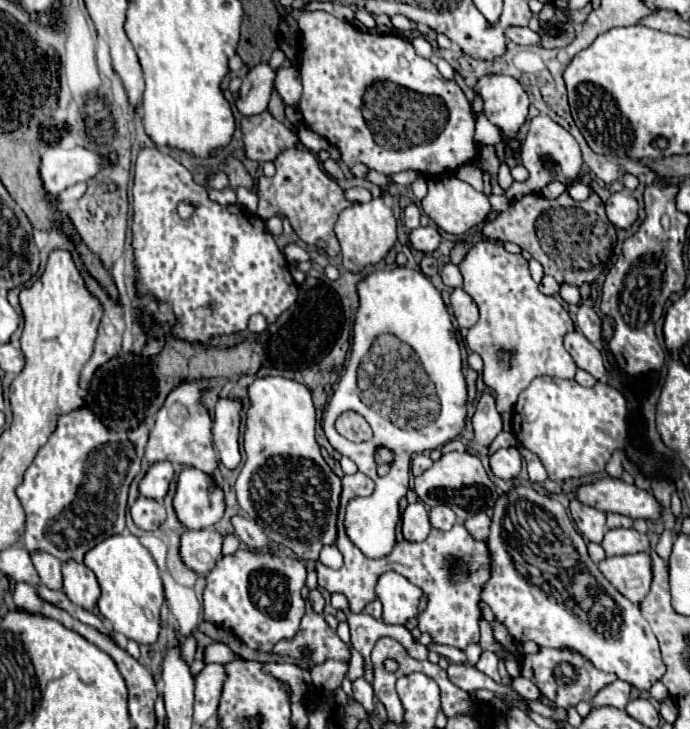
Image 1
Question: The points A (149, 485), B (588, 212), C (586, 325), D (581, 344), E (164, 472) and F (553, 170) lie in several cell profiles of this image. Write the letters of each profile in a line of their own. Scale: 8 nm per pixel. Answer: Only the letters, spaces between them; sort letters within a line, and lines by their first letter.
A E
B
C
D
F

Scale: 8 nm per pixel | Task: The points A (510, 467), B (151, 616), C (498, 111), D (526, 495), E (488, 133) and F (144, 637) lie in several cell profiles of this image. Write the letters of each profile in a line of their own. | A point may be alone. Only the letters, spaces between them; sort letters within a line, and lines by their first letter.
A
B F
C
D
E

